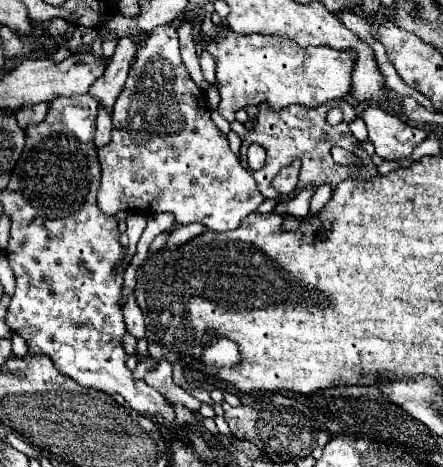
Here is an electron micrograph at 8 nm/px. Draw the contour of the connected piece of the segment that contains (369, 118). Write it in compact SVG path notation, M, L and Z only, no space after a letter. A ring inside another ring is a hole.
M371 105L363 109L361 119L367 125L367 135L375 147L375 153L383 159L407 159L413 147L427 139L425 131L407 125L381 107Z

